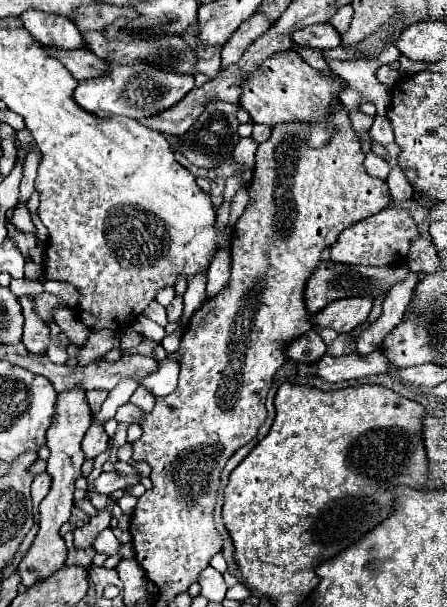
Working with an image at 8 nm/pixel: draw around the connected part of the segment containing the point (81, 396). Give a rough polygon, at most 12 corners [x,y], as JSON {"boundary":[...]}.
{"boundary":[[84,388],[56,396],[46,432],[52,488],[40,530],[18,564],[24,586],[66,562],[60,526],[74,508],[74,482],[92,424]]}

